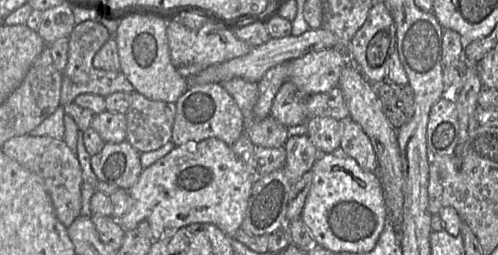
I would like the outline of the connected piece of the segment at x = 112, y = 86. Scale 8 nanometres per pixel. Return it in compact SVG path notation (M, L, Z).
M87 20L75 24L68 40L67 63L62 71L60 105L65 106L74 102L74 99L84 93L97 94L106 97L115 92L129 92L134 90L133 85L121 71L105 71L92 65L94 55L108 40L107 31L96 21Z

